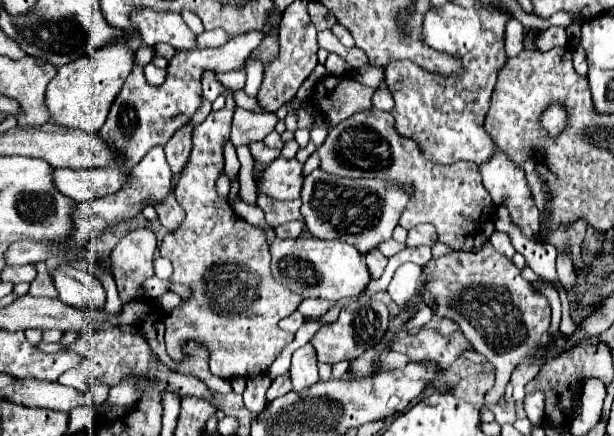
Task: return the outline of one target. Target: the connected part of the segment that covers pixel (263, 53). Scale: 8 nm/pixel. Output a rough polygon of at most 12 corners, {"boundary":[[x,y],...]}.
{"boundary":[[277,21],[263,43],[251,53],[267,65],[279,53]]}

